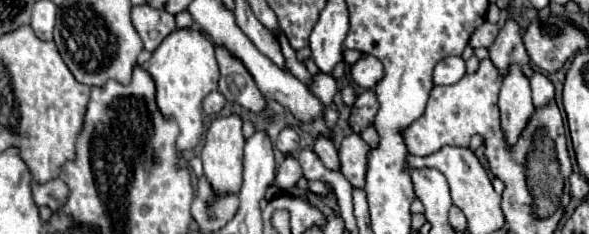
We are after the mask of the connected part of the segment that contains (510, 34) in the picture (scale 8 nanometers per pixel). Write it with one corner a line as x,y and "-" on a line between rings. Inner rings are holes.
513,16
507,18
497,40
489,48
489,58
501,70
501,74
505,74
505,66
509,66
509,62
521,62
521,66
525,66
525,70
529,70
529,76
533,76
533,68
529,64
529,56
523,46
521,26

